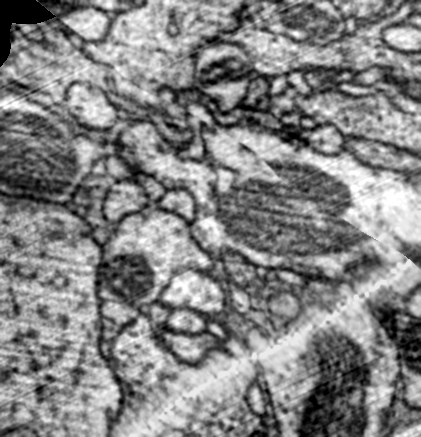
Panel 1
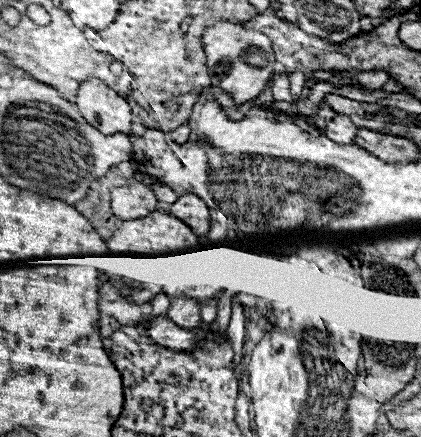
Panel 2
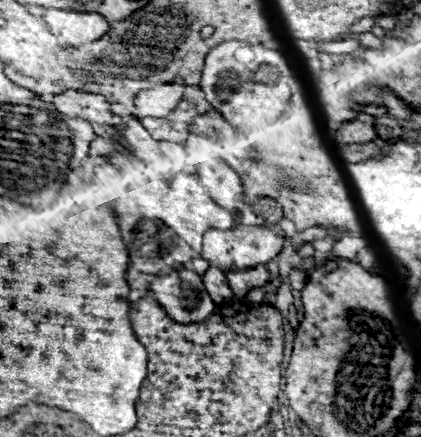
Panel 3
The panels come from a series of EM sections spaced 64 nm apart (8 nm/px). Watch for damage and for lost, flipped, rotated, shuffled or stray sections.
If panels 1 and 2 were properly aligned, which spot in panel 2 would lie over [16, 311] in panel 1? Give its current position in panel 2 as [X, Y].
[18, 303]

